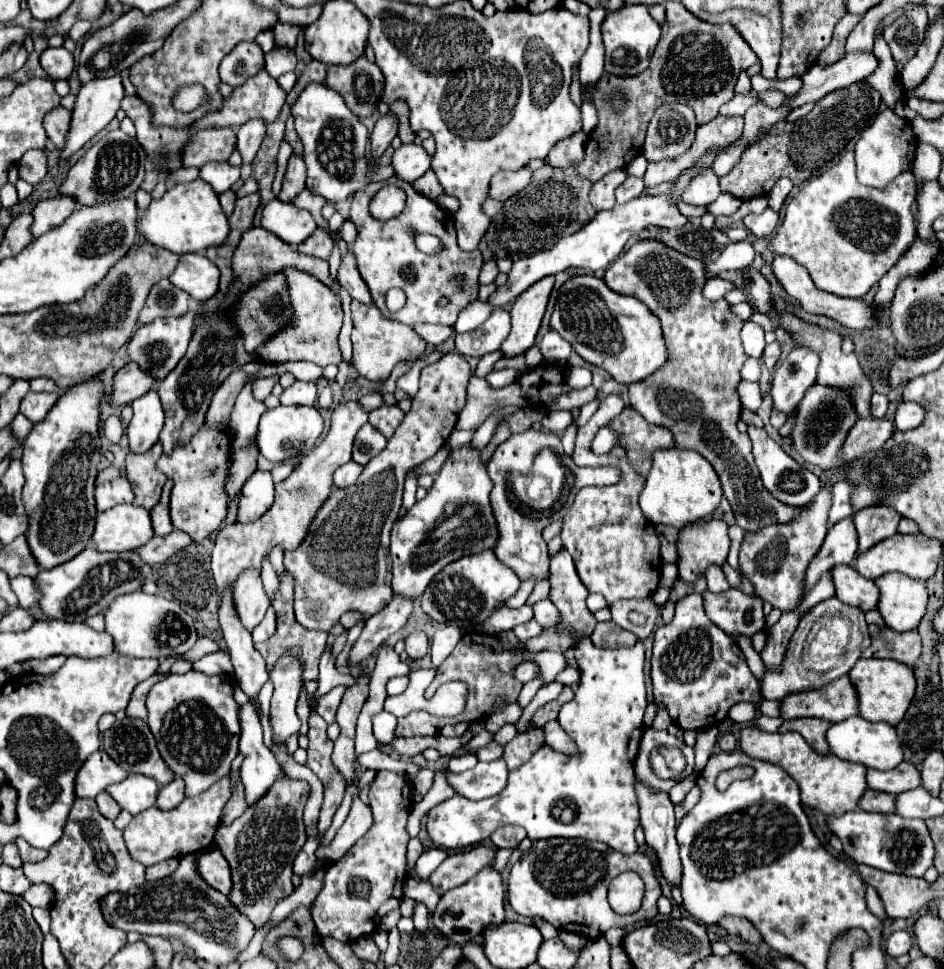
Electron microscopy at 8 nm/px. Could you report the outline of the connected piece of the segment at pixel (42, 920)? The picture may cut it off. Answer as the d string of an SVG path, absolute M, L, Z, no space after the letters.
M33 909L33 917L43 933L49 933L49 909Z

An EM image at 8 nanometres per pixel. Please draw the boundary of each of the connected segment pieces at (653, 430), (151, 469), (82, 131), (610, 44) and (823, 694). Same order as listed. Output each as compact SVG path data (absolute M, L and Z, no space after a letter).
M625 407L621 415L609 423L609 427L617 431L619 447L627 451L625 455L629 463L641 477L649 473L651 455L655 449L667 449L675 445L673 433L667 427L647 423L633 407Z
M157 443L143 455L127 455L127 479L135 491L133 505L137 507L151 509L159 503L161 489L167 481L167 477L155 469L155 463L161 453L163 447L161 443Z
M117 73L113 77L107 79L91 79L89 83L85 83L77 95L77 103L73 109L73 121L67 133L67 141L65 141L65 149L61 151L61 157L67 159L71 157L75 151L79 151L89 139L93 139L101 129L105 129L111 119L117 115L119 107L121 107L121 99L125 97L125 89L123 89L123 73Z
M625 5L613 13L607 13L601 33L605 43L605 71L619 77L631 77L643 73L649 67L651 55L661 35L661 25L649 15L645 5Z
M839 677L825 685L821 691L807 691L789 695L781 701L779 713L783 719L797 717L821 717L831 723L843 721L849 715L857 715L857 693L849 677Z

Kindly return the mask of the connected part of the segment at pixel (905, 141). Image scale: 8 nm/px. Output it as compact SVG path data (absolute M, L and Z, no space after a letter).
M885 109L877 119L863 131L861 139L855 145L855 163L857 163L857 181L875 189L887 187L901 171L913 171L917 139L911 131L911 123L899 117L895 111Z

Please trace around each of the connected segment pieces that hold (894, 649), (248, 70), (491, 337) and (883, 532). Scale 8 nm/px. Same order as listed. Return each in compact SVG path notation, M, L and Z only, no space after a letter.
M869 625L871 645L863 651L863 657L895 659L905 665L913 665L921 655L921 637L919 631L897 633L885 625Z
M245 41L245 43L239 43L221 61L219 73L221 73L223 83L227 83L231 87L239 87L247 79L257 75L257 71L261 71L263 67L265 67L263 49L257 45L257 41Z
M495 309L493 315L473 333L461 333L455 337L457 351L465 357L481 357L499 351L501 343L509 335L509 329L511 329L509 313L505 309Z
M881 503L877 507L865 507L857 511L853 515L853 521L855 521L857 535L859 535L859 553L895 535L901 519L903 517L897 515L893 507L881 507Z

